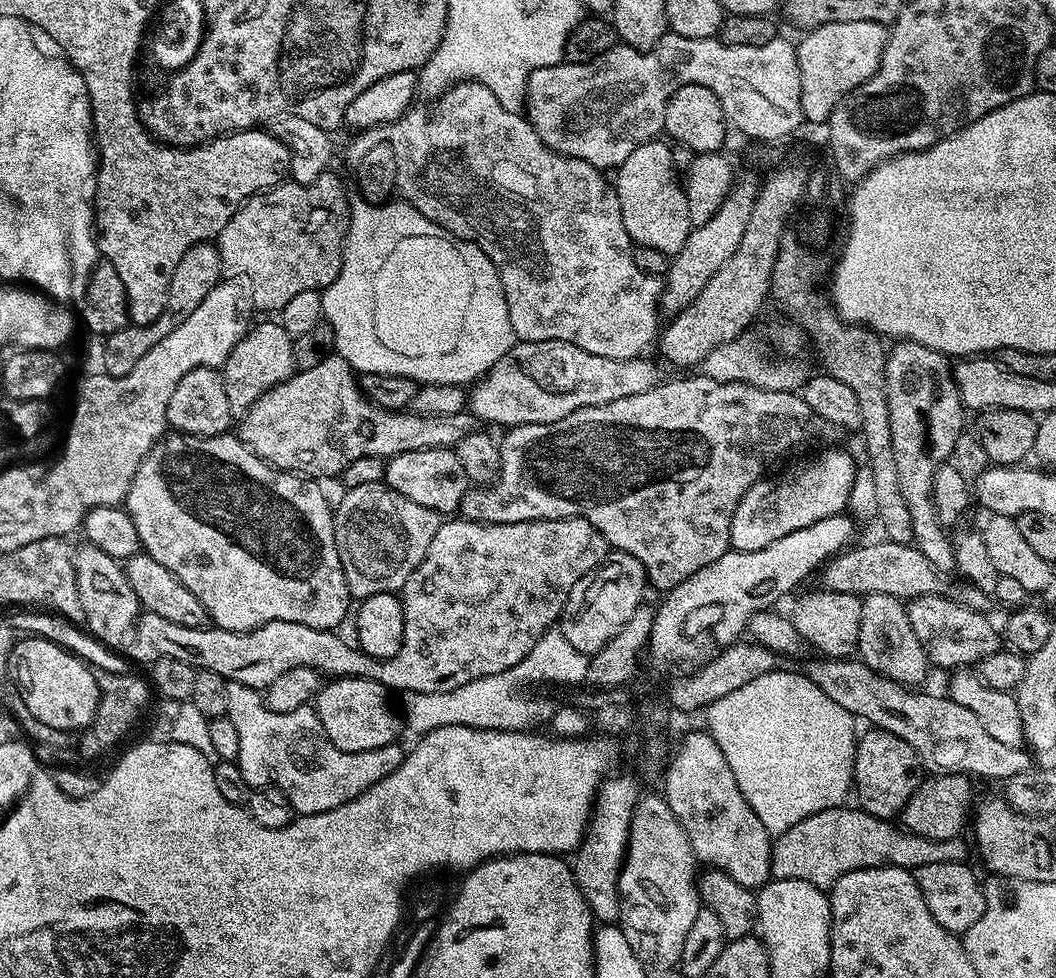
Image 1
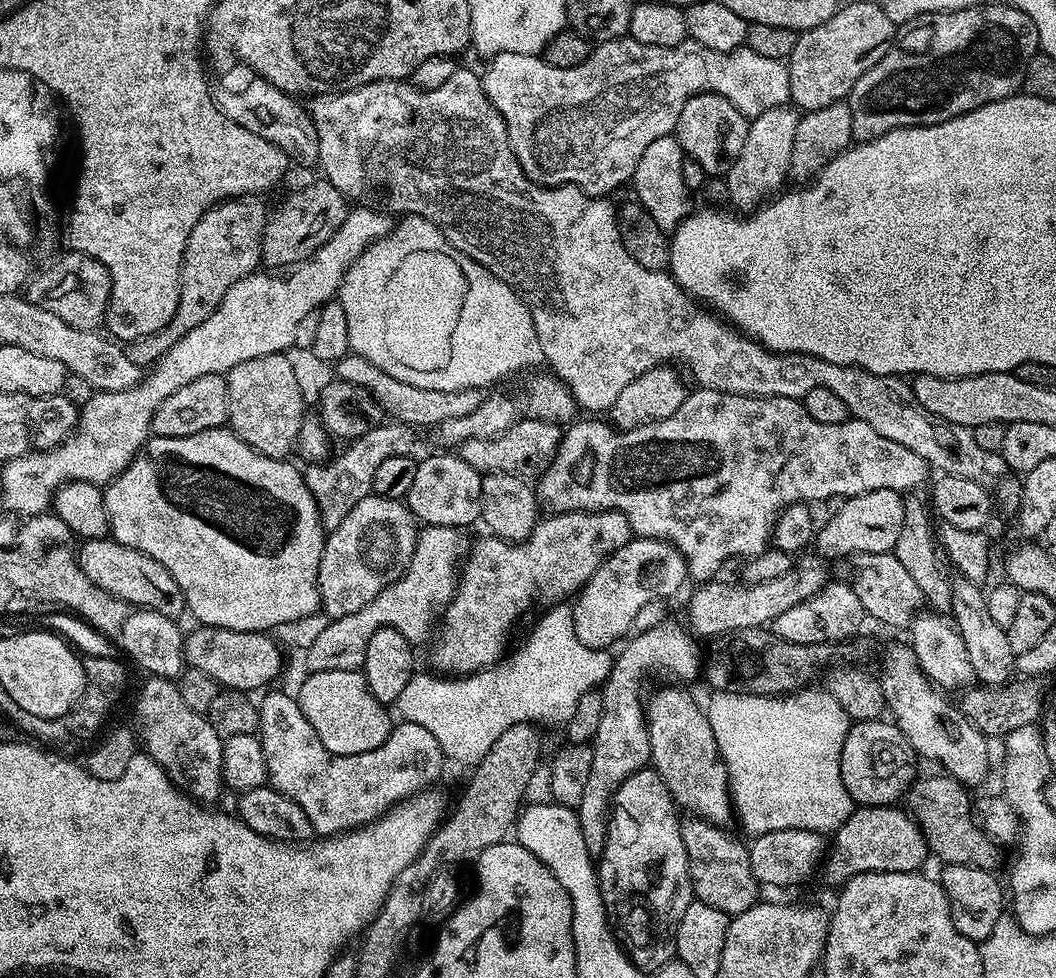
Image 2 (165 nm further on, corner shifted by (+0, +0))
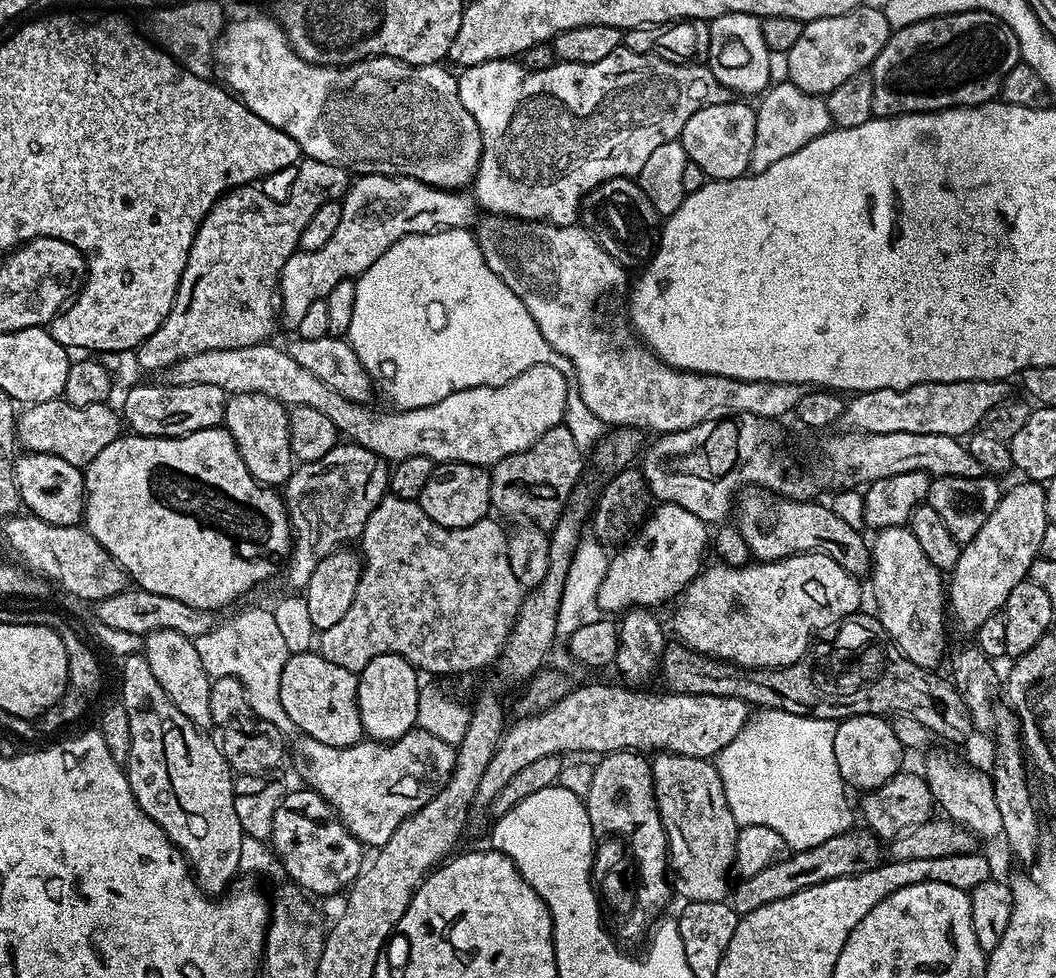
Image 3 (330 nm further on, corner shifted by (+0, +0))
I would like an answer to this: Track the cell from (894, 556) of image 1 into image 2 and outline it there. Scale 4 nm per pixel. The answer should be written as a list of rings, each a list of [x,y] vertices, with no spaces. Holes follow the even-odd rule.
[[[799,568],[757,584],[727,584],[720,580],[721,578],[701,583],[696,586],[688,600],[688,631],[697,638],[727,637],[742,628],[762,628],[769,622],[776,621],[778,614],[786,614],[790,606],[796,606],[798,602],[818,594],[824,589],[824,585],[829,583],[830,576],[820,568]]]

